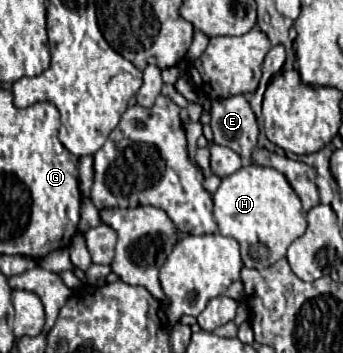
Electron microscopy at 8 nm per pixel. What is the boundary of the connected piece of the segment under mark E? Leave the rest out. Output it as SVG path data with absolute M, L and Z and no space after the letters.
M244 95L214 99L210 117L214 143L230 147L244 161L248 161L258 141L258 123Z

